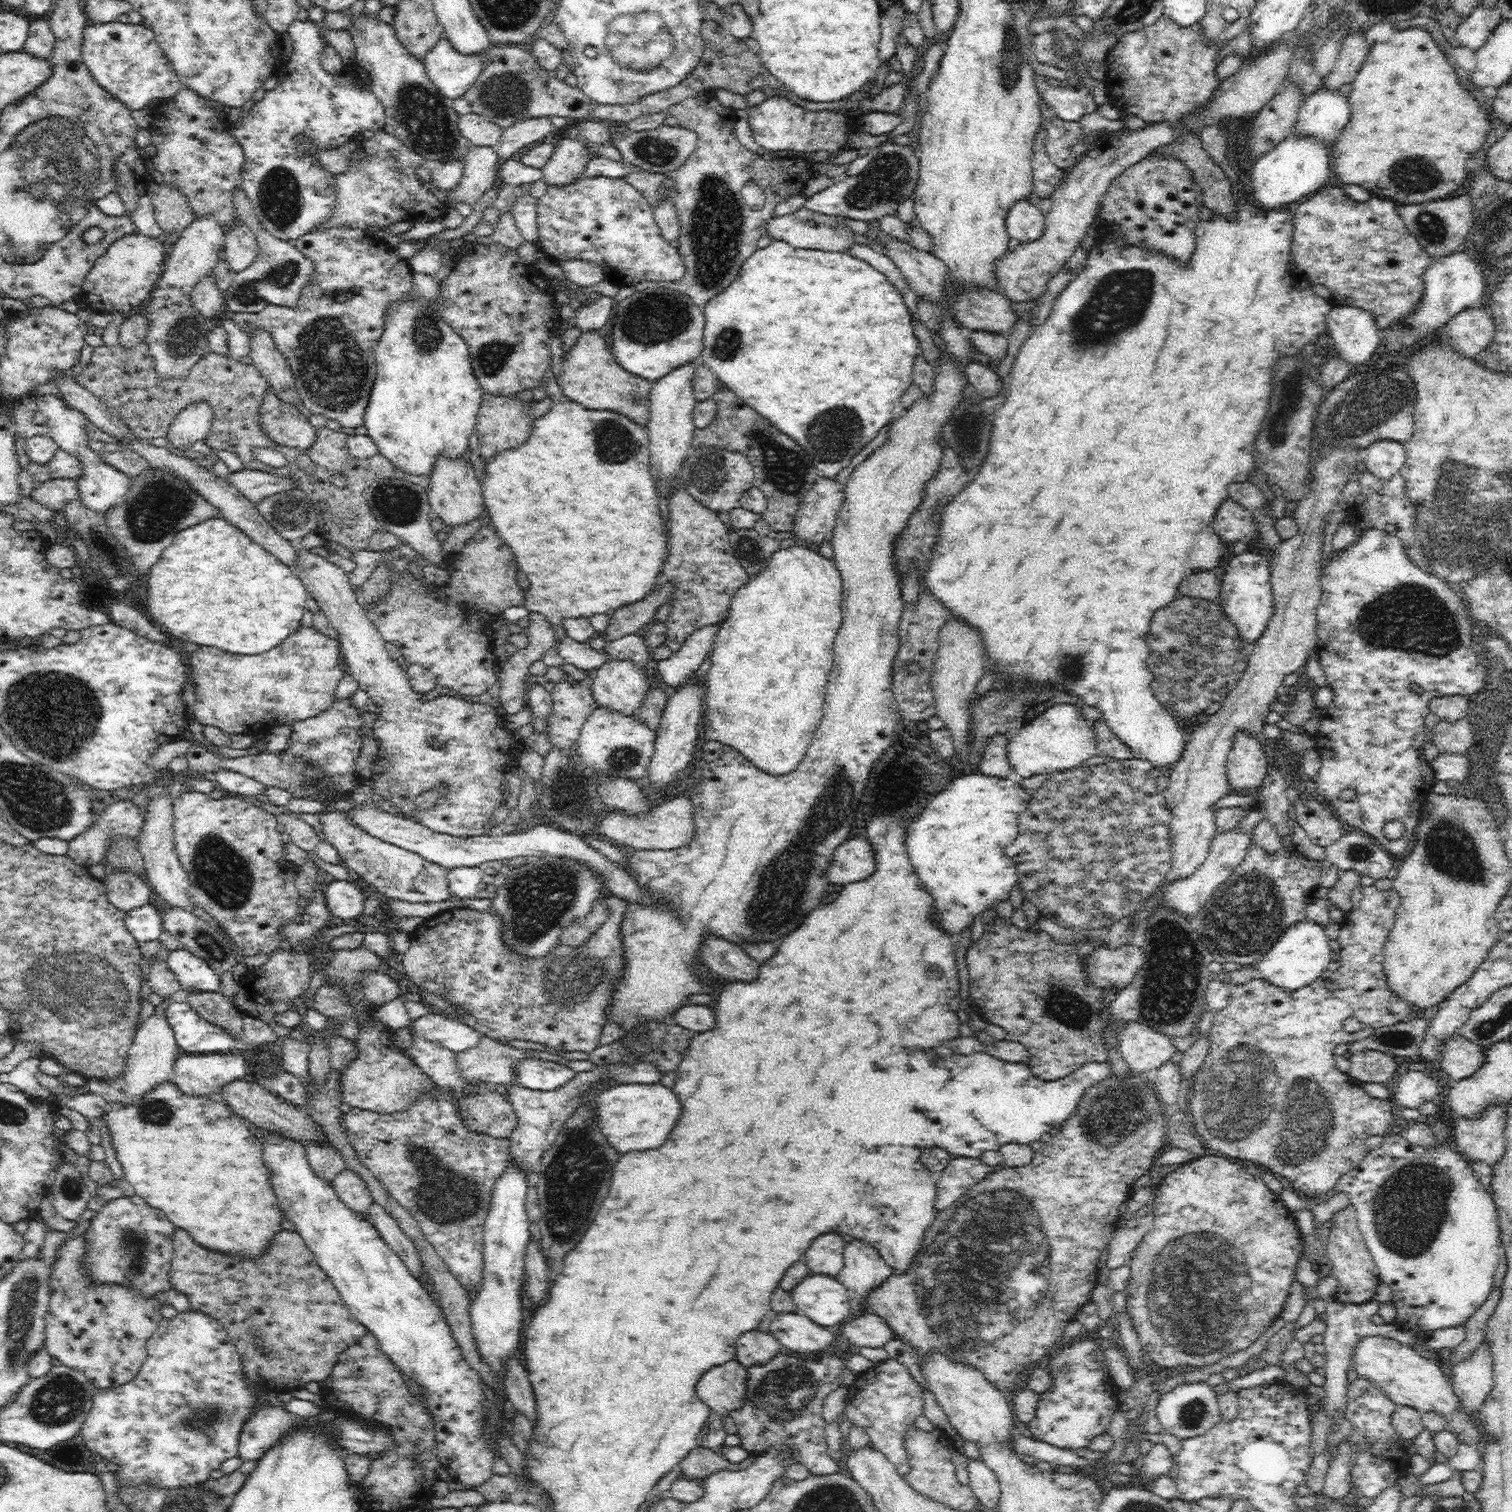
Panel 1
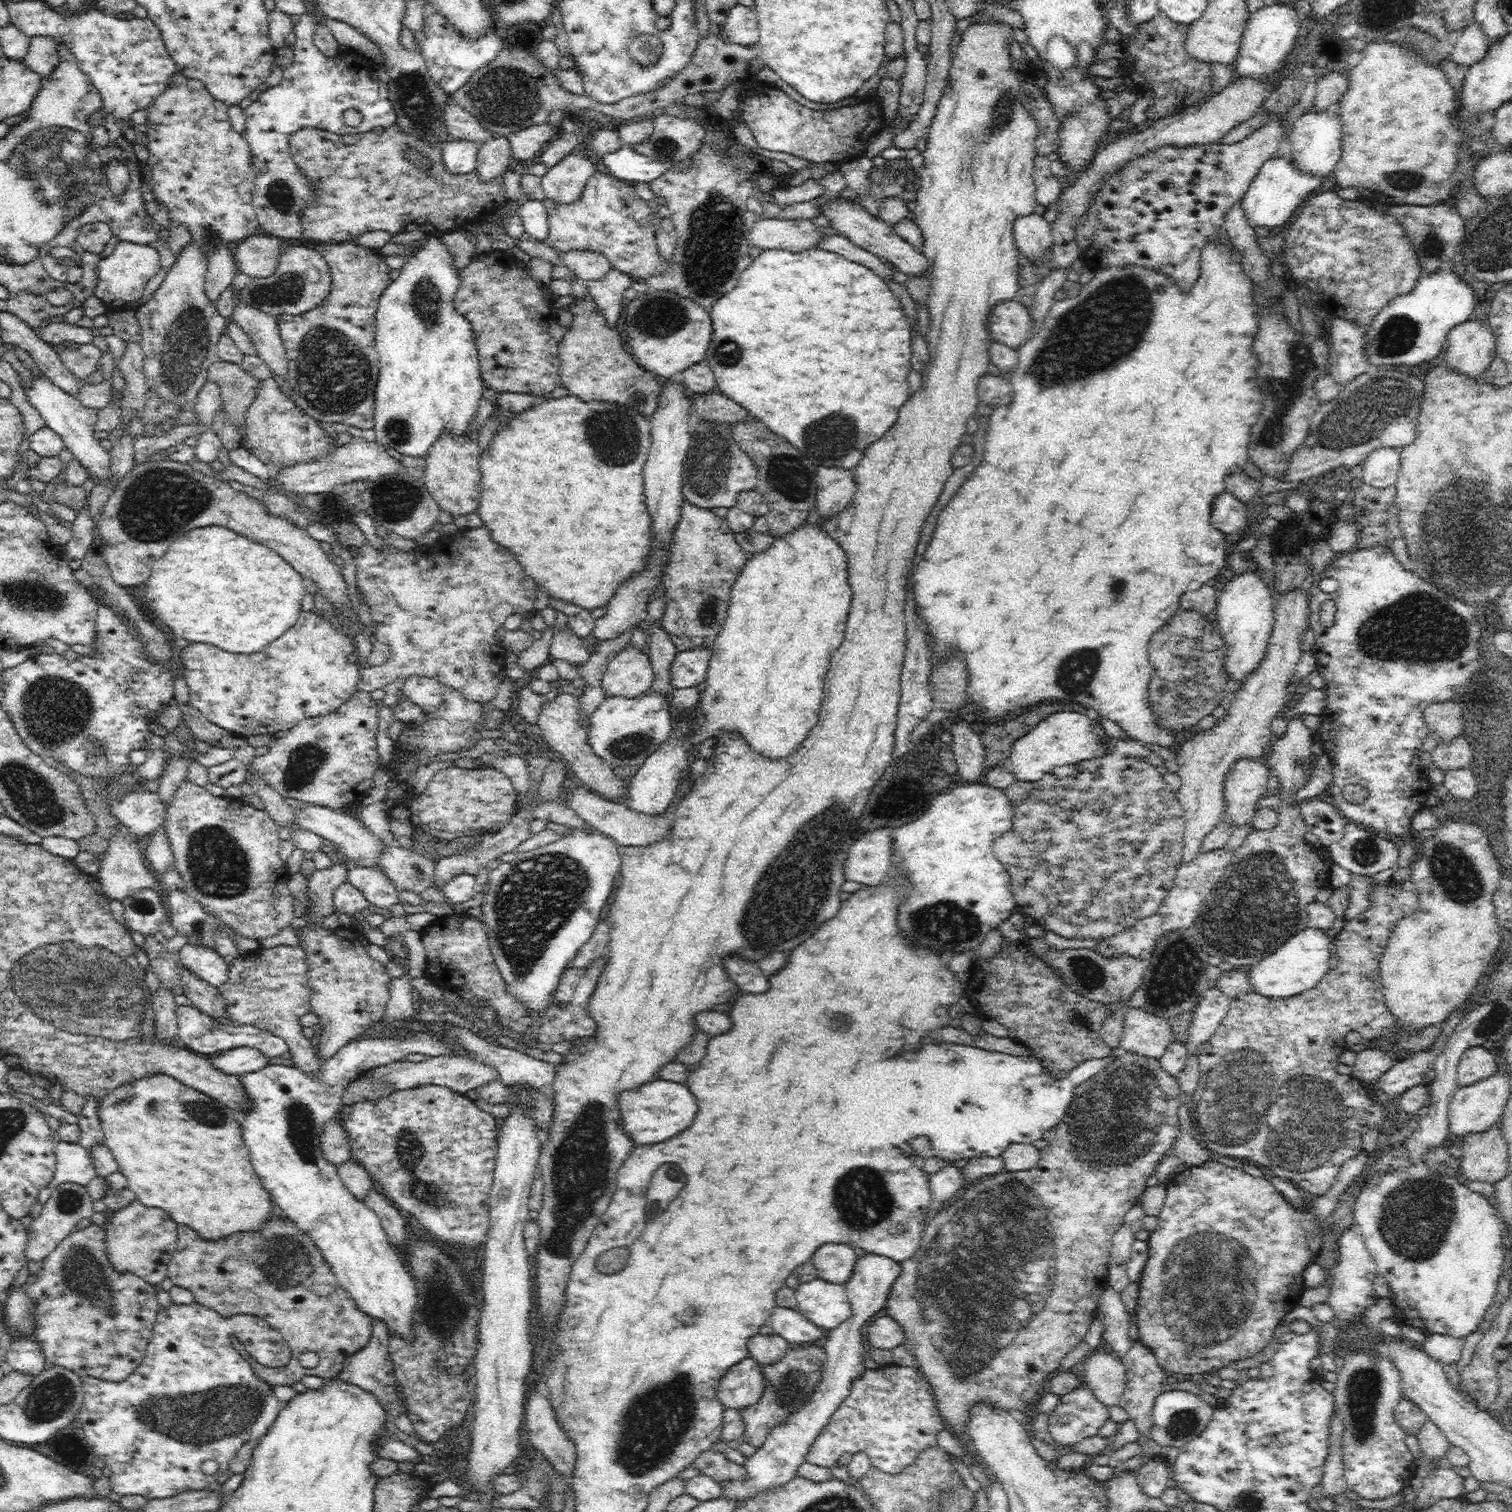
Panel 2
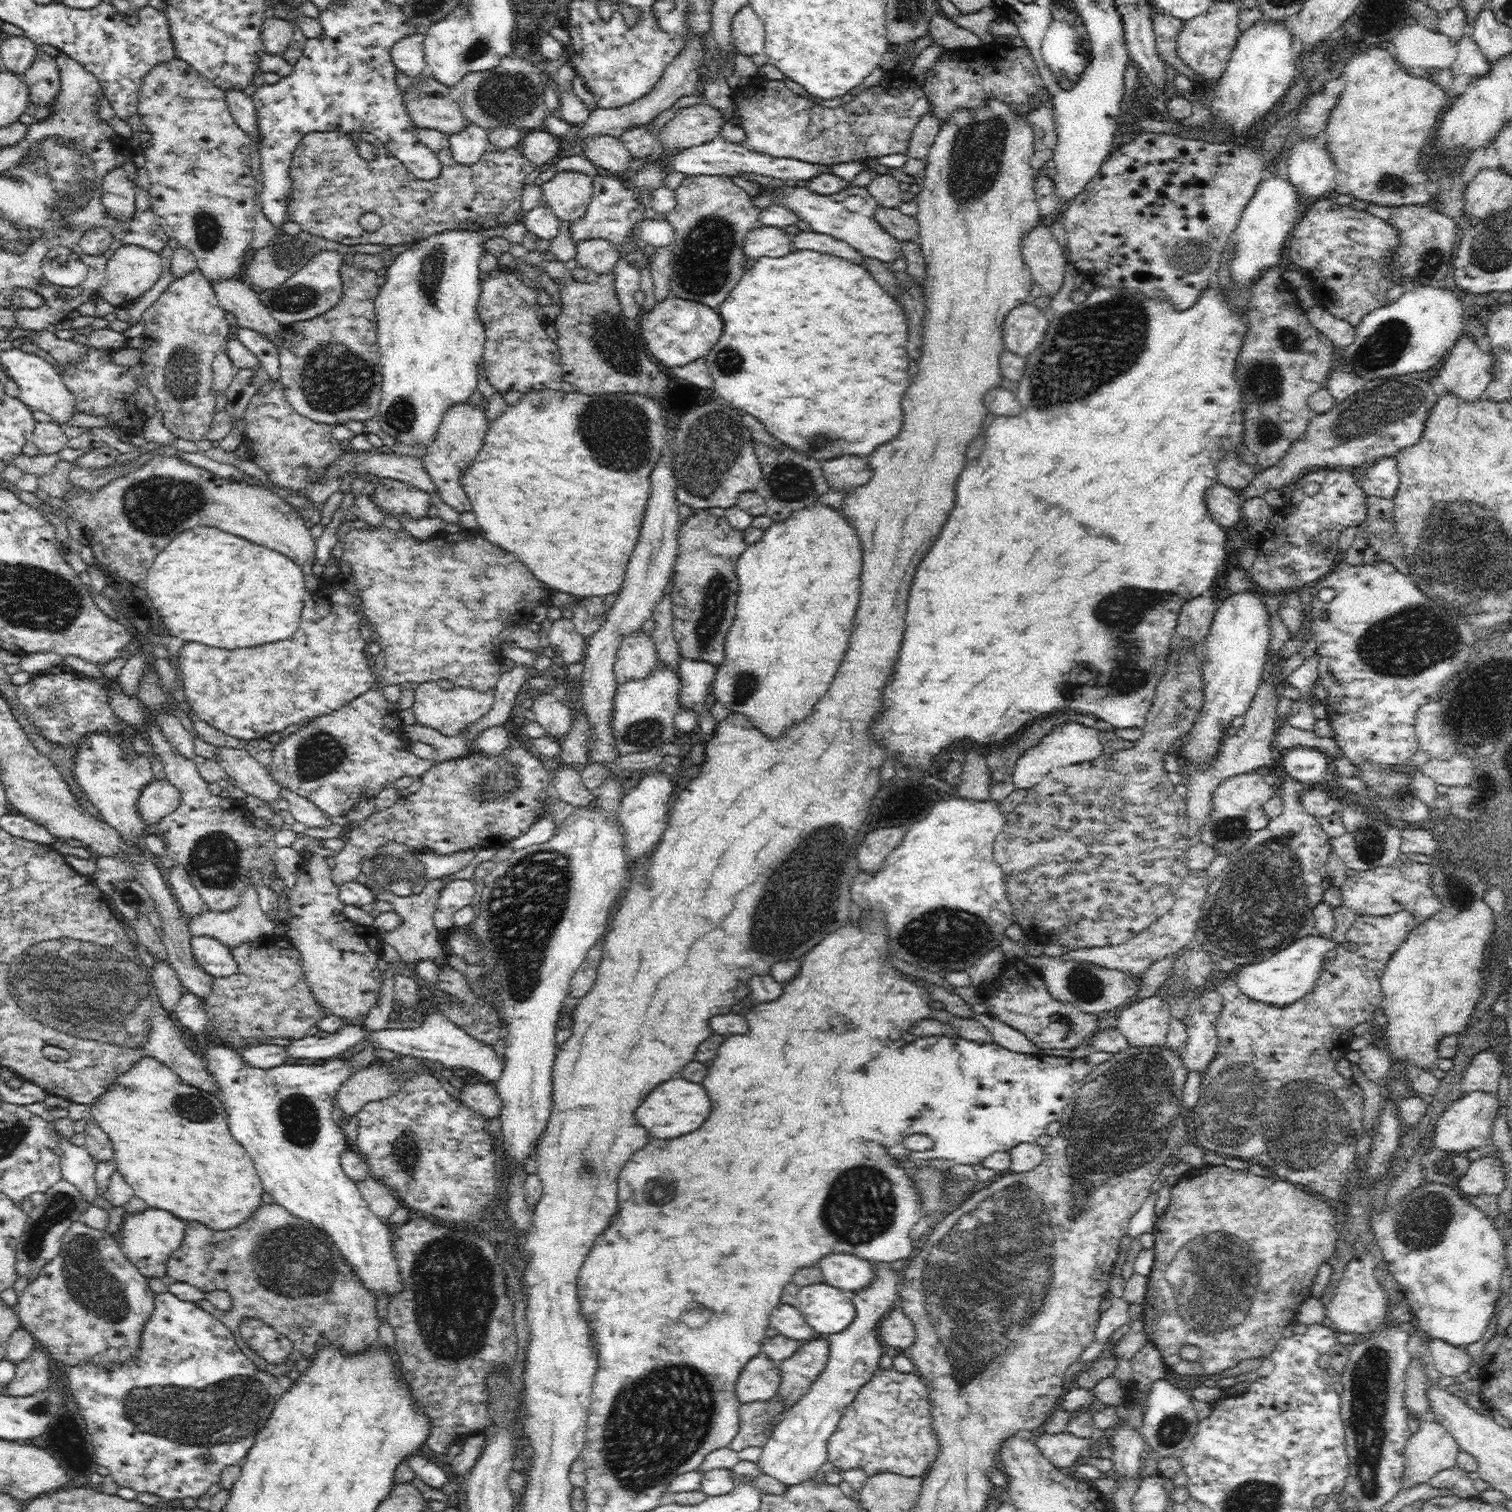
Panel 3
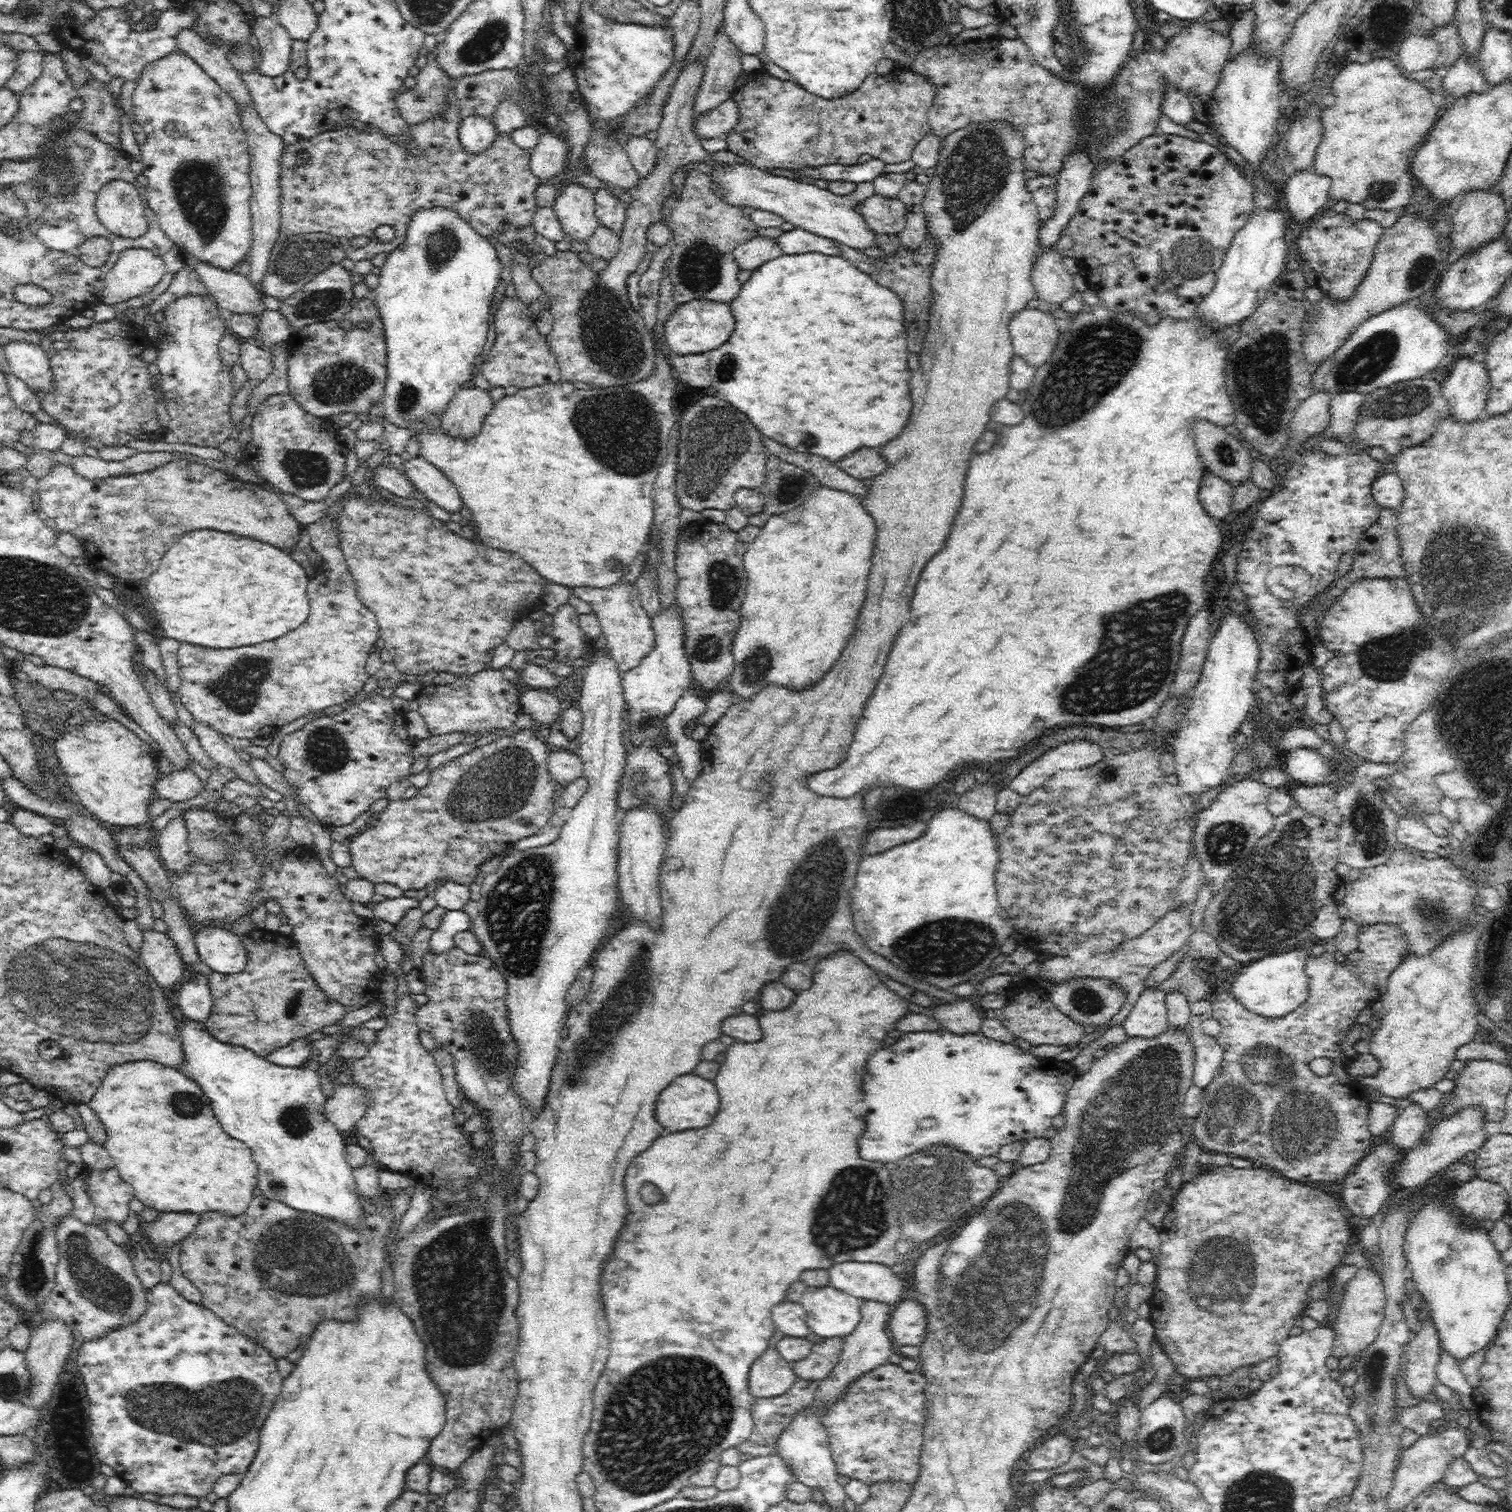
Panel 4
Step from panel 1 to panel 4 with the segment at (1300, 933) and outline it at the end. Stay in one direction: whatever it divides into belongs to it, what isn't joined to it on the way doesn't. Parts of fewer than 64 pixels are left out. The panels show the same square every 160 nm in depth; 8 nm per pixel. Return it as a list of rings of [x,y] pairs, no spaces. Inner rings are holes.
[[[1292,950],[1280,956],[1265,956],[1260,960],[1249,962],[1244,970],[1240,970],[1236,981],[1233,982],[1231,992],[1248,1009],[1266,1018],[1282,1018],[1304,1004],[1309,995],[1309,976],[1305,971],[1307,958],[1310,956],[1307,950]]]

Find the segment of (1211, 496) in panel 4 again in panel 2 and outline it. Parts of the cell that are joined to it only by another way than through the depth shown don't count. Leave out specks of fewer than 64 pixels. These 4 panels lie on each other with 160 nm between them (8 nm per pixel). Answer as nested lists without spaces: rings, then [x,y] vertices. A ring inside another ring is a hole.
[[[1225,490],[1214,499],[1211,518],[1211,524],[1225,535],[1237,533],[1246,525],[1246,504]]]

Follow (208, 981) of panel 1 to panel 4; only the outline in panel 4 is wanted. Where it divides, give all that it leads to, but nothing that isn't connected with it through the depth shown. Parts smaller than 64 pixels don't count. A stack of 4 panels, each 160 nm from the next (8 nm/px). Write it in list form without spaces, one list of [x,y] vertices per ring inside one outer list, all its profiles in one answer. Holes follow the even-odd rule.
[[[206,926],[195,934],[199,957],[208,971],[224,974],[242,972],[246,966],[246,949],[241,936],[226,927]]]

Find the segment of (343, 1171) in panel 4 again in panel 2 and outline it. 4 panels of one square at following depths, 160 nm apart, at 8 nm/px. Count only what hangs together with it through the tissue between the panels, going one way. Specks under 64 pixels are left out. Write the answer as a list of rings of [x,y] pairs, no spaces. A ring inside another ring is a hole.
[[[426,1024],[418,1026],[412,1034],[406,1034],[401,1038],[392,1039],[382,1035],[374,1039],[350,1041],[332,1058],[327,1058],[317,1073],[306,1073],[294,1066],[273,1064],[239,1076],[243,1089],[252,1103],[252,1108],[245,1114],[242,1122],[243,1140],[246,1142],[252,1166],[260,1176],[262,1186],[271,1194],[273,1203],[280,1206],[284,1214],[312,1238],[322,1257],[332,1267],[336,1281],[352,1295],[360,1310],[372,1319],[384,1321],[390,1336],[398,1335],[408,1341],[411,1341],[411,1322],[418,1300],[415,1281],[409,1273],[406,1262],[390,1244],[380,1217],[368,1208],[363,1200],[356,1198],[356,1195],[344,1187],[344,1183],[338,1177],[337,1167],[324,1159],[321,1137],[327,1122],[339,1118],[340,1106],[343,1104],[342,1094],[350,1082],[377,1066],[401,1061],[407,1054],[437,1057],[452,1052],[454,1046],[449,1042],[449,1036]]]

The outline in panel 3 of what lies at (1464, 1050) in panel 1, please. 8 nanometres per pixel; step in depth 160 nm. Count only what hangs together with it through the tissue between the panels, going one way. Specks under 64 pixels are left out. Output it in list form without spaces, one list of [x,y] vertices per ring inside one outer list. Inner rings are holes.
[[[1492,1048],[1473,1056],[1469,1067],[1463,1072],[1461,1088],[1465,1094],[1484,1090],[1490,1094],[1498,1092],[1498,1080],[1502,1074],[1503,1064],[1499,1054]]]

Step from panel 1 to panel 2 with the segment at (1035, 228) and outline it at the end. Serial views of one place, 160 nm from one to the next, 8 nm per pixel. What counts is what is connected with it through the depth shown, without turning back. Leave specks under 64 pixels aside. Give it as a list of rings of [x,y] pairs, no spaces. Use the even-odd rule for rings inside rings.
[[[1034,213],[1016,218],[1012,232],[1018,250],[1029,260],[1045,258],[1048,248],[1054,242],[1050,234],[1050,223]]]

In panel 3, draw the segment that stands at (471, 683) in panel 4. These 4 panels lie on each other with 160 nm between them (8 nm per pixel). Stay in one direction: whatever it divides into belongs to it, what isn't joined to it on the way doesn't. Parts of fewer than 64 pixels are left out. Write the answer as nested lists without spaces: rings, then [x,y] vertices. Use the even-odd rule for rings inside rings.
[[[436,681],[419,683],[414,686],[415,700],[411,707],[418,723],[439,730],[444,736],[459,734],[466,726],[482,718],[494,702],[495,688],[488,692],[477,692],[472,688],[454,687],[443,690]]]

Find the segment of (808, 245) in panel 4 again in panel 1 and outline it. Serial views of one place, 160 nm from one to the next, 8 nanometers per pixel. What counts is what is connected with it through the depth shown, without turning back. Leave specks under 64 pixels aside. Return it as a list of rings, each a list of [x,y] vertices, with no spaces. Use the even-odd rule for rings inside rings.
[[[854,243],[848,250],[848,252],[866,261],[870,266],[873,266],[878,272],[884,274],[889,282],[894,285],[898,290],[902,290],[908,287],[908,282],[902,277],[899,268],[892,262],[889,256],[886,256],[880,250],[876,250],[868,245],[862,245]]]

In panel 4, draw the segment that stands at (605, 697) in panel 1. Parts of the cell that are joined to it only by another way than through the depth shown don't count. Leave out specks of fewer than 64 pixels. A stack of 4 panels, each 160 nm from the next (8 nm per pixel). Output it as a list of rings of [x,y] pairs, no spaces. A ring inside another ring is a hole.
[[[622,578],[606,588],[574,587],[570,592],[588,602],[593,612],[597,614],[601,632],[608,641],[610,656],[622,674],[638,666],[642,662],[642,658],[654,650],[656,634],[652,629],[652,619],[643,609],[636,585],[628,583]]]

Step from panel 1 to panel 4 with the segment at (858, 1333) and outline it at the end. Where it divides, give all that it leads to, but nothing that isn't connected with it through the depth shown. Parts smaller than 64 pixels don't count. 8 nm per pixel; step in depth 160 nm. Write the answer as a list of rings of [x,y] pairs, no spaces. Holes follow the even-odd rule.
[[[916,1299],[904,1300],[893,1306],[887,1322],[895,1347],[920,1346],[926,1334],[926,1324],[926,1307]]]

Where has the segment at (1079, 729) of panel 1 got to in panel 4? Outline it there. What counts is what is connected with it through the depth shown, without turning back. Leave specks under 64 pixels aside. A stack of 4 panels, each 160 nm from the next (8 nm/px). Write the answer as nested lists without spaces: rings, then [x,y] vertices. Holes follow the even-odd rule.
[[[1084,739],[1066,741],[1060,746],[1050,748],[1050,752],[1045,752],[1036,762],[1022,770],[1011,780],[1008,787],[1024,798],[1032,790],[1042,786],[1056,772],[1095,766],[1103,759],[1099,744]]]

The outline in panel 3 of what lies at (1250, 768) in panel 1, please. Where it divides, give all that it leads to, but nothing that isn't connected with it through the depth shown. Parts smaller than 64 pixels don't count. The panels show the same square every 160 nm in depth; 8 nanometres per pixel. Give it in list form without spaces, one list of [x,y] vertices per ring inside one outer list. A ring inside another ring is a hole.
[[[1244,772],[1226,778],[1214,791],[1212,812],[1202,826],[1199,840],[1215,848],[1217,857],[1228,859],[1257,830],[1266,828],[1269,820],[1264,814],[1263,806],[1272,799],[1274,786],[1264,781],[1264,776],[1255,772]]]

